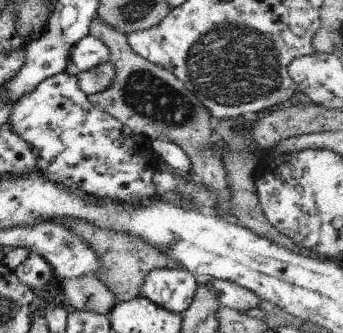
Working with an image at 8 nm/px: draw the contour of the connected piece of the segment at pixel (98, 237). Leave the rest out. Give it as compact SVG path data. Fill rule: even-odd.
M61 217L59 220L47 220L49 222L59 222L73 235L78 236L96 254L100 269L96 272L95 278L102 282L107 290L113 294L114 298L122 301L139 297L141 285L145 275L155 269L183 268L175 262L168 254L162 253L161 249L150 245L135 235L104 229L100 226L82 221L72 220L71 217Z

